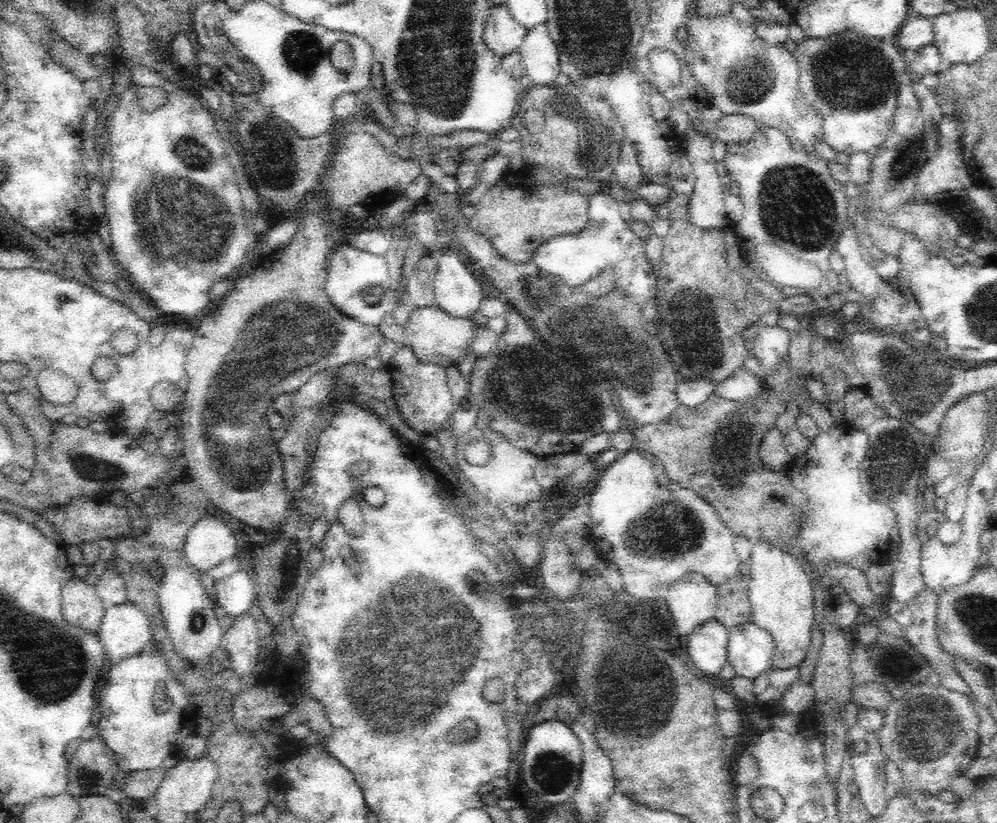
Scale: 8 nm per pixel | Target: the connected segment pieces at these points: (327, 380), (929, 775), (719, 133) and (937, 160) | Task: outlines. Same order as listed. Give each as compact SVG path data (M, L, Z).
M332 370L314 374L298 392L292 392L292 396L294 396L292 410L300 410L306 406L316 406L316 404L326 402L336 378L338 378L338 372L332 372Z
M929 682L910 686L900 699L892 699L883 713L883 726L877 733L888 760L895 762L907 790L920 793L938 794L950 789L956 776L965 774L970 763L977 757L979 741L978 730L981 718L978 704L971 694L958 690L948 690L941 684L934 686Z
M728 114L716 122L714 132L717 138L728 144L740 145L743 142L750 142L758 126L754 119L748 115Z
M939 139L939 147L918 173L915 190L924 197L967 189L973 184L963 159L961 141Z

